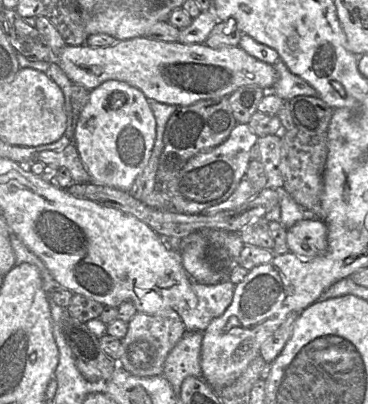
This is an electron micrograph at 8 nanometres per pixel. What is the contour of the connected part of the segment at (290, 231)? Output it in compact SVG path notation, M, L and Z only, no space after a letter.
M320 218L298 221L287 228L288 249L302 258L321 255L328 248L327 231L324 220Z

